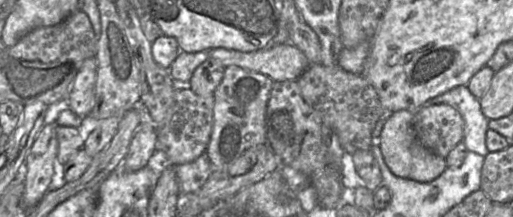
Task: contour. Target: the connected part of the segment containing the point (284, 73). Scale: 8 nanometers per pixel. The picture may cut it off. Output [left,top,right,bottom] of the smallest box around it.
[208,42,311,81]

